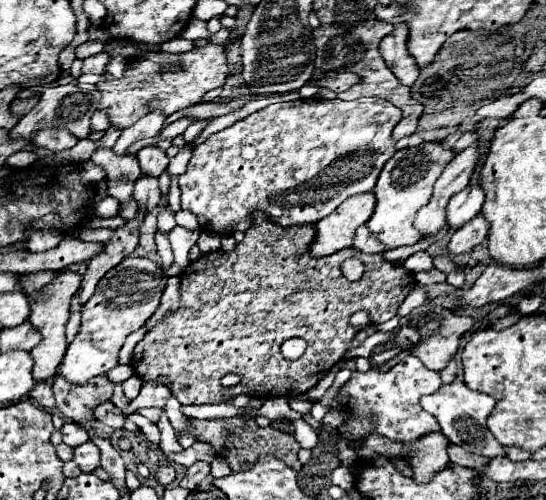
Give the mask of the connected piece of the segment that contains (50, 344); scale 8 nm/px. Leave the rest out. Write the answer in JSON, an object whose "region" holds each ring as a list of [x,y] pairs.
{"region":[[[68,268],[64,270],[58,270],[58,280],[54,280],[54,284],[50,284],[50,288],[46,288],[46,296],[42,296],[42,300],[38,300],[38,296],[34,296],[34,300],[30,300],[30,308],[32,308],[32,316],[30,316],[30,322],[34,328],[40,330],[42,334],[42,342],[30,352],[32,358],[34,358],[34,380],[48,380],[56,374],[56,368],[58,368],[58,362],[62,360],[66,348],[68,348],[68,342],[66,342],[66,322],[68,322],[68,316],[70,316],[70,302],[72,302],[72,296],[76,294],[78,286],[80,286],[80,280],[82,276],[78,272],[72,272]]]}

